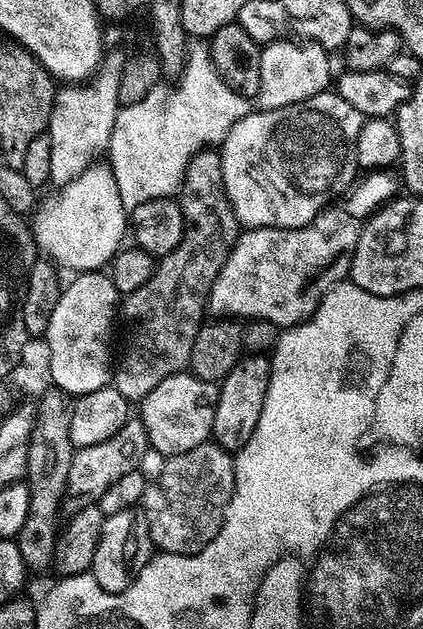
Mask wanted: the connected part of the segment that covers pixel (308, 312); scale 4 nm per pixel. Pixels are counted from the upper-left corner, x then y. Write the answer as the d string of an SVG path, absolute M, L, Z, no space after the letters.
M377 170L361 175L343 196L301 228L249 228L241 231L210 290L207 311L216 318L248 316L244 318L249 321L265 320L277 326L304 323L316 313L325 294L349 275L352 255L368 217L397 195L396 180L390 173L388 170Z

